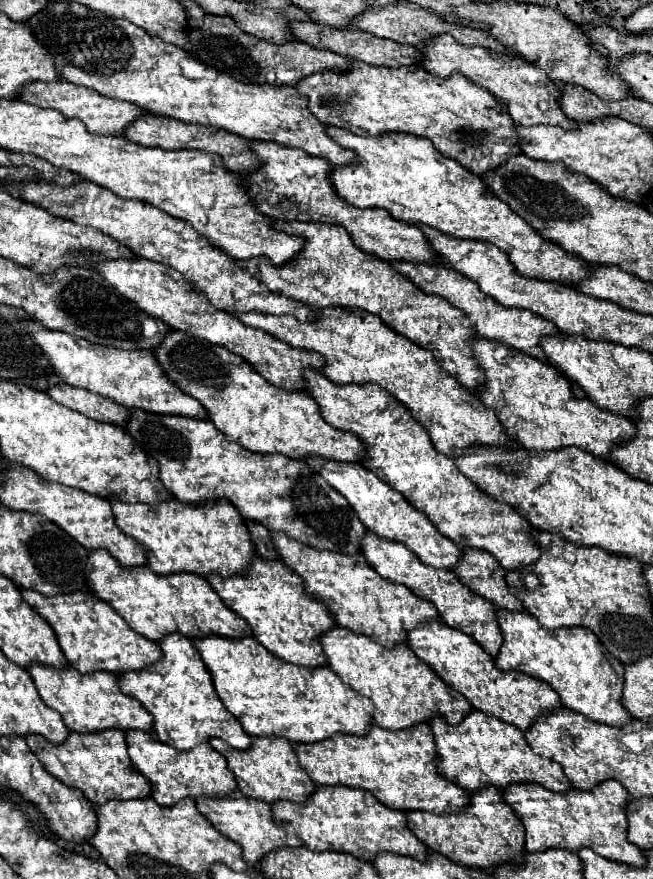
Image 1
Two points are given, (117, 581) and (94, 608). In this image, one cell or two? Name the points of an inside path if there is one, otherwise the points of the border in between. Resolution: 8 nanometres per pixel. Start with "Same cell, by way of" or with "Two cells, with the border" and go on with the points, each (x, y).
Two cells, with the border (89, 589), (101, 601), (105, 601), (117, 613), (120, 613), (133, 631), (140, 633), (151, 641), (158, 642)

